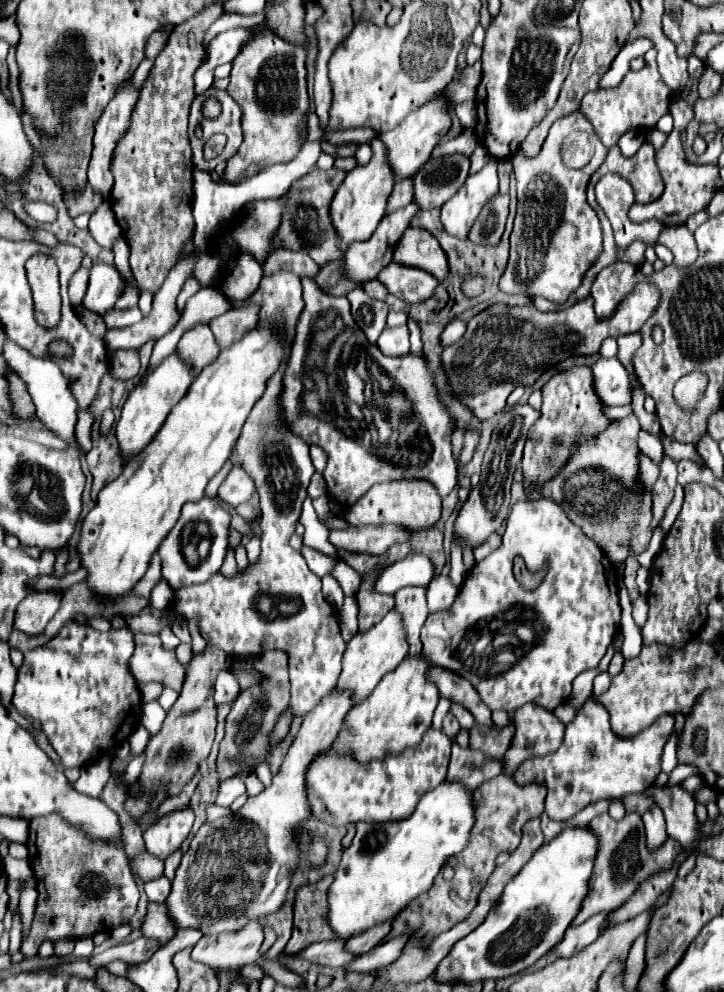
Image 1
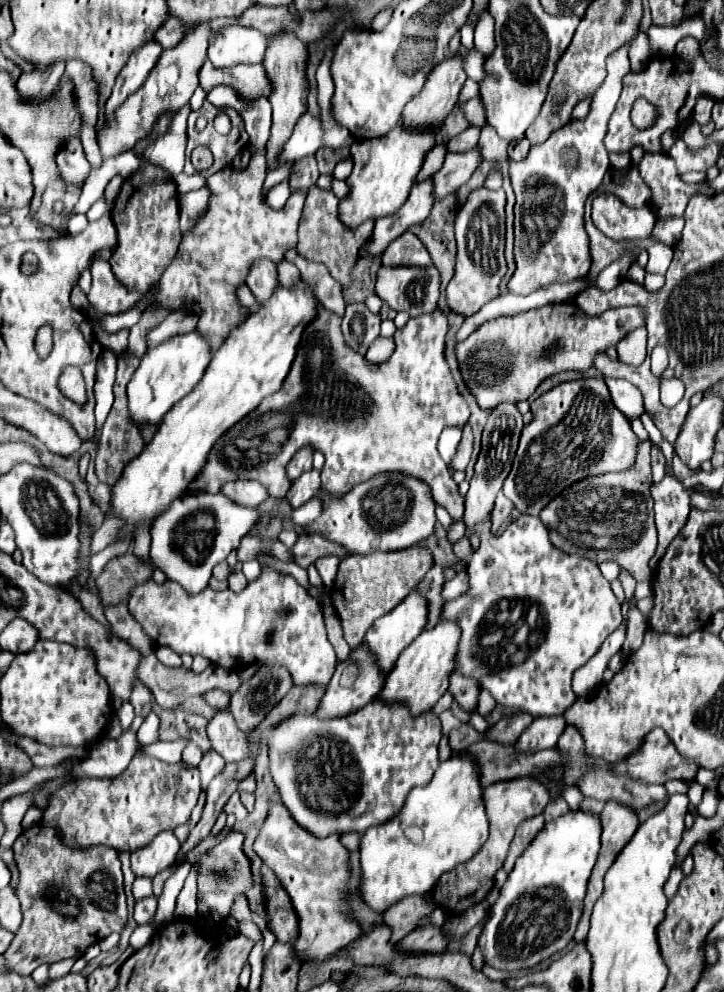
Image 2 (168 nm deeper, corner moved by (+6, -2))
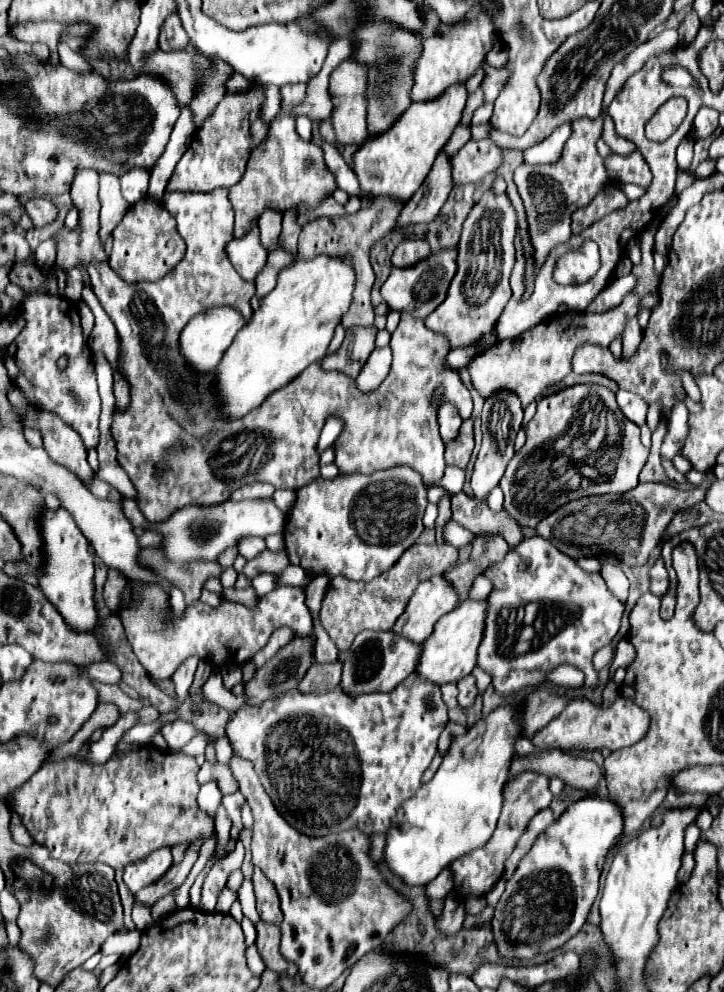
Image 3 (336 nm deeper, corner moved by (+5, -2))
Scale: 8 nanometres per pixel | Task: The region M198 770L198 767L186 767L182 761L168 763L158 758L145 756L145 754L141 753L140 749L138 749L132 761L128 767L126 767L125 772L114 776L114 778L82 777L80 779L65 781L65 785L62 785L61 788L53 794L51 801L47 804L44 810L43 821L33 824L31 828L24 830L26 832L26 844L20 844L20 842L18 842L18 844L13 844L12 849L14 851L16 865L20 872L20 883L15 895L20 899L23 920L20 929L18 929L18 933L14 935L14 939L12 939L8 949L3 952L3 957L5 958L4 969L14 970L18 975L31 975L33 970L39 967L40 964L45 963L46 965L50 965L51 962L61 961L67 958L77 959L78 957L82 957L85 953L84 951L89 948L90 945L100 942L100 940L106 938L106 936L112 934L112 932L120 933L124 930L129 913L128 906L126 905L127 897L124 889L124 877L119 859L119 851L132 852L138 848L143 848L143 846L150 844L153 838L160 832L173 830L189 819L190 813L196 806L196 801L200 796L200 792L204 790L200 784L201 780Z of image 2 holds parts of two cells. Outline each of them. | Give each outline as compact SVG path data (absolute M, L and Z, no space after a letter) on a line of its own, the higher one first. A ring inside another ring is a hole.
M138 749L125 772L114 778L65 781L47 804L43 821L57 825L67 845L105 845L132 852L150 844L160 832L173 830L189 819L204 790L198 770L186 767L182 761L168 763L145 756Z
M40 821L24 831L26 844L18 842L12 848L20 872L20 883L15 895L20 899L23 920L18 933L3 952L3 957L4 969L14 970L18 975L31 975L40 964L77 959L83 956L90 945L100 942L112 932L122 932L129 913L119 851L105 845L67 845L57 825L49 821Z

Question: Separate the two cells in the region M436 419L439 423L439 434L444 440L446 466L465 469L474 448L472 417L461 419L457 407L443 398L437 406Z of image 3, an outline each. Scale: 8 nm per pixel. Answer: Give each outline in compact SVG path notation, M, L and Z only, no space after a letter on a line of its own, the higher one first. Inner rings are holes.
M443 398L437 406L436 419L439 423L439 434L441 435L441 439L444 440L444 443L454 440L462 424L457 407Z
M472 417L462 419L459 432L454 438L444 443L444 459L446 466L465 469L473 452L474 422Z

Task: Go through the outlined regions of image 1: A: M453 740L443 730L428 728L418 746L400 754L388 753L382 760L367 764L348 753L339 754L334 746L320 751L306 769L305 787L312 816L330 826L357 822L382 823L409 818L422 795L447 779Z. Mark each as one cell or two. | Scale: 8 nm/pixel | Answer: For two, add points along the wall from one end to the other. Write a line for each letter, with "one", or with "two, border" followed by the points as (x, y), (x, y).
A: one

